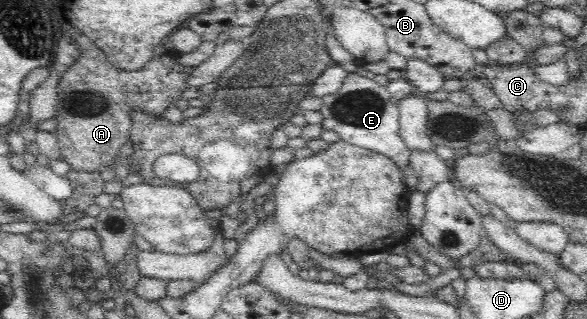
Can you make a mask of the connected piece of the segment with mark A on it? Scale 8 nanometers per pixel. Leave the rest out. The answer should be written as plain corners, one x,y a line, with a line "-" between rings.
66,30
72,36
72,41
80,45
80,58
76,59
74,66
63,72
57,86
57,101
55,106
54,119
58,121
55,134
58,138
61,159
82,172
102,172
103,168
116,168
116,158
120,148
131,142
130,130
132,127
131,113
144,111
152,115
164,115
170,104
182,99
182,92
188,87
188,77
193,73
194,67
179,64
174,53
165,51
161,54
154,54
151,60
140,70
120,70
108,62
106,53
102,52
94,42
84,33
78,30

